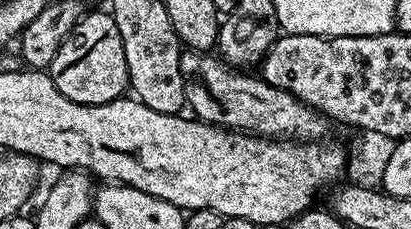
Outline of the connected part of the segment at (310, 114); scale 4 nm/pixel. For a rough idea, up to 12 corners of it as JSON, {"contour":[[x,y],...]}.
{"contour":[[184,50],[190,110],[204,123],[319,141],[329,119],[228,65]]}

